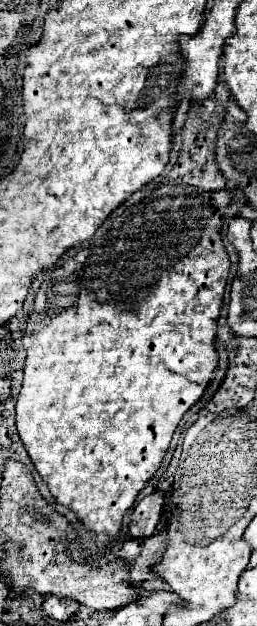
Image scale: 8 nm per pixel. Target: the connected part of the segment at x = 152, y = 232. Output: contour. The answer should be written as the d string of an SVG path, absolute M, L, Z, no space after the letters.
M149 183L147 187L139 189L131 195L119 209L115 209L103 225L95 231L95 235L61 255L59 263L53 269L43 271L43 299L37 301L35 311L27 321L27 333L23 337L23 345L27 351L25 359L25 377L23 387L19 393L17 403L17 431L25 449L49 485L51 495L57 499L59 505L69 507L77 513L79 521L93 533L107 531L111 539L117 537L125 513L133 507L137 493L153 479L155 471L159 469L167 449L171 435L181 421L181 417L195 405L207 389L211 375L217 367L217 349L215 349L215 333L217 333L217 319L223 307L223 293L229 279L229 255L221 241L221 227L225 209L233 201L233 193L229 189L223 191L203 191L191 185L169 185L169 183Z

